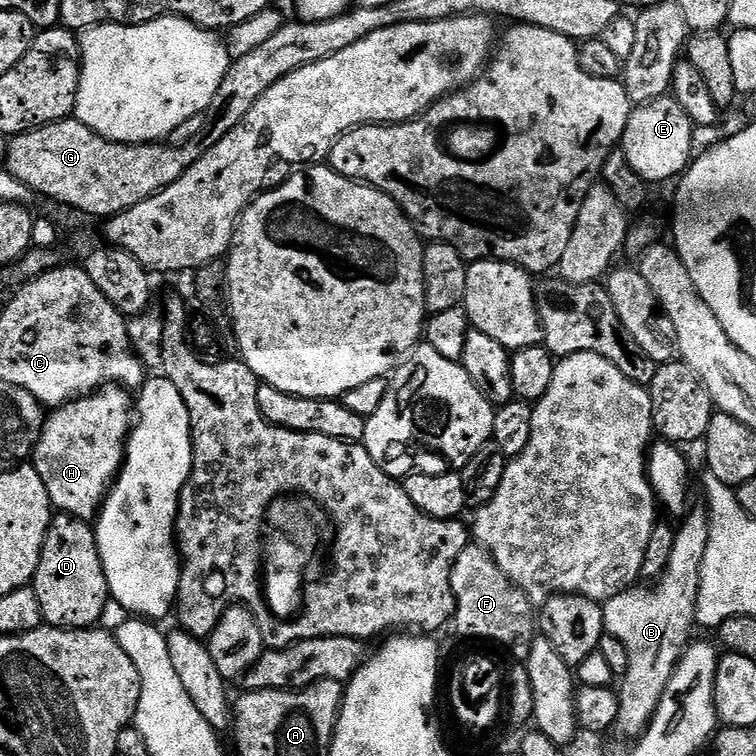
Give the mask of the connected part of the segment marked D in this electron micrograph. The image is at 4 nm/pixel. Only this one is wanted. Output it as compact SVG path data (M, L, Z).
M53 515L40 565L30 586L38 594L45 625L71 629L97 627L110 605L110 593L98 554L95 527L73 516Z

